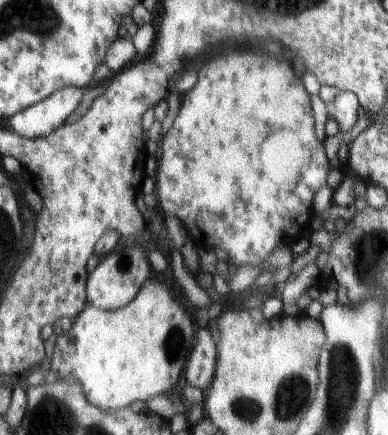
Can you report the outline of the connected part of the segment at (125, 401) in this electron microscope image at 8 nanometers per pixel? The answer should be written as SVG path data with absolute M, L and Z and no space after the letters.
M148 280L144 288L127 307L118 310L103 310L88 306L81 315L77 315L70 330L60 334L56 340L49 372L52 380L80 384L82 392L88 398L88 404L108 411L122 410L136 400L147 402L156 396L175 392L180 374L185 370L195 347L194 328L190 310L186 312L182 302L176 300L168 286L156 280Z

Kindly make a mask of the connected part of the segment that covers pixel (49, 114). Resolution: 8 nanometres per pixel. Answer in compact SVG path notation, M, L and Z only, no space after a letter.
M68 86L60 88L48 99L40 100L40 103L32 104L31 108L21 111L10 118L10 126L27 138L41 138L52 134L58 126L66 123L68 116L78 108L80 100L83 100L82 88Z

